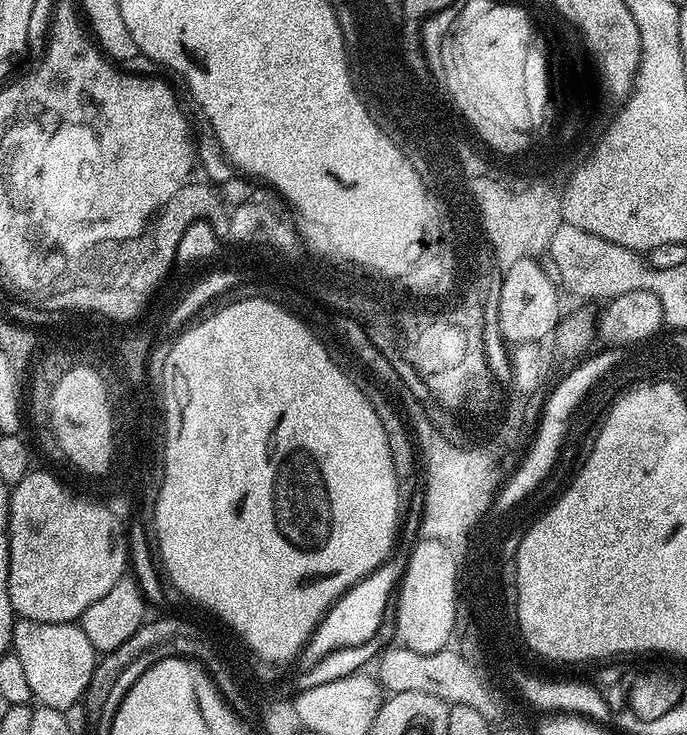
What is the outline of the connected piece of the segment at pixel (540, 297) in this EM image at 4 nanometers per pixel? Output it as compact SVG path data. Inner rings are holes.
M533 257L520 258L502 276L498 323L502 338L512 346L548 340L562 317L557 283L536 261Z

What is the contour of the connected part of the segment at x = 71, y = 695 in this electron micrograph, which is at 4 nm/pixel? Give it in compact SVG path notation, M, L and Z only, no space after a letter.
M17 619L12 626L11 651L22 662L33 697L45 708L66 709L81 703L98 663L98 653L79 623L51 624Z

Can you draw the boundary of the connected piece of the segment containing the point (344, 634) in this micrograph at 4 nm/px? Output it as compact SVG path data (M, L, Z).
M397 547L392 555L380 567L374 569L365 580L360 580L340 600L332 605L323 620L312 633L308 643L304 645L301 660L313 663L319 656L336 651L336 644L360 644L364 636L372 636L382 622L386 602L397 591L404 578L404 569L408 567L409 549Z

